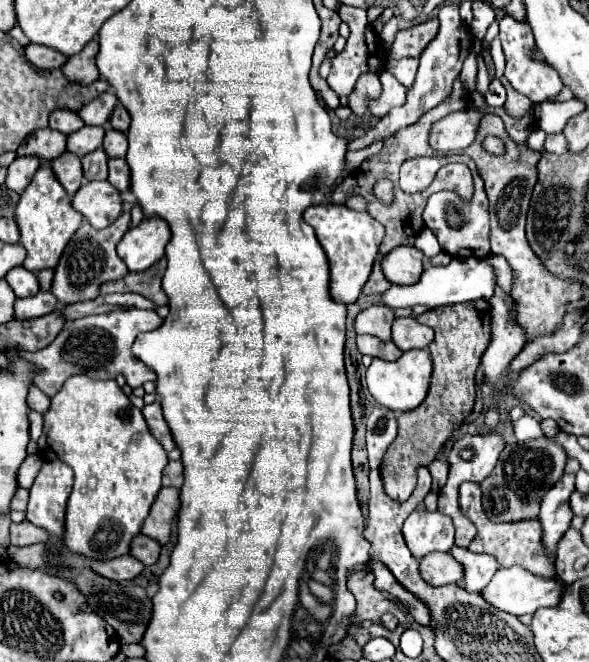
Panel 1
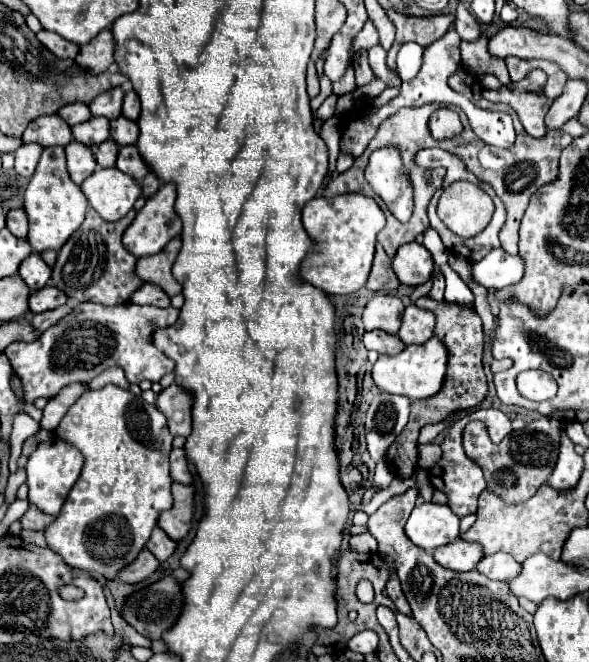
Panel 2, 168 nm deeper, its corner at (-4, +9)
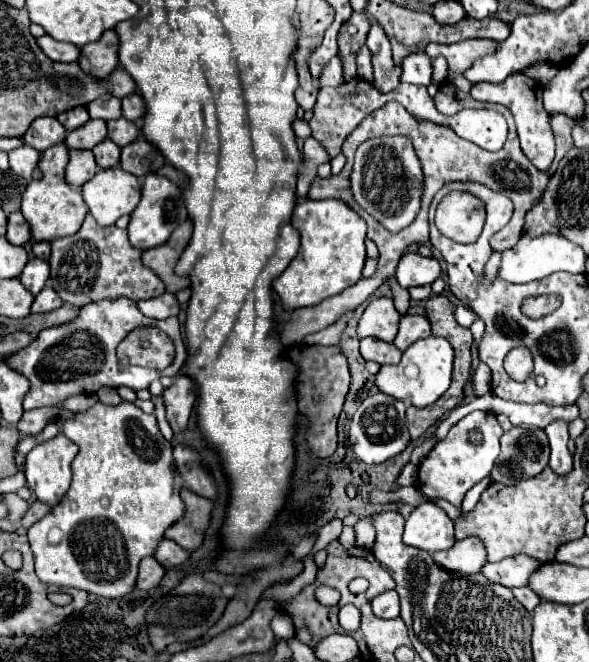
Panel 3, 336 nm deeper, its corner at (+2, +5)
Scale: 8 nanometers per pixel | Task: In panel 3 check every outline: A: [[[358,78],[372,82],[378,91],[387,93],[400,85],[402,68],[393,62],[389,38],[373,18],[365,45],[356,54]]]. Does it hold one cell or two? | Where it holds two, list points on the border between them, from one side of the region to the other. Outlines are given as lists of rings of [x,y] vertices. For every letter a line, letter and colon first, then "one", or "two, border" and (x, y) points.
A: two, border (365, 45), (370, 53), (372, 81)

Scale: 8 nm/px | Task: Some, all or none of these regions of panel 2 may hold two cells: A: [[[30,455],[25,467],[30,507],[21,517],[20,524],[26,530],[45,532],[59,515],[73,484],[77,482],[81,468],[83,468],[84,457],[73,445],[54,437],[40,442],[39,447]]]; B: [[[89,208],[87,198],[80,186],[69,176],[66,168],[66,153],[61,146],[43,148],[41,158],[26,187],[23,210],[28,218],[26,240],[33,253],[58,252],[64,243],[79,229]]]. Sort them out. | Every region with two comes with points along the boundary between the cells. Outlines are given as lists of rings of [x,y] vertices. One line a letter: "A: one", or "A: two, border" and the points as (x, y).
A: two, border (30, 506), (35, 506), (55, 517)
B: one

